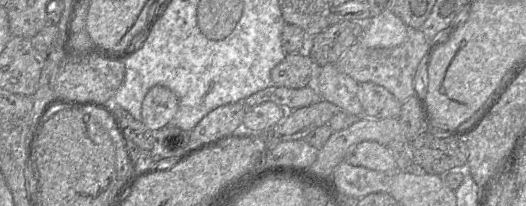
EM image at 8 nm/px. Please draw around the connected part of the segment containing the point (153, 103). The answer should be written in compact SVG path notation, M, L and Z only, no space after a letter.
M153 86L142 102L142 122L151 131L166 126L178 110L178 98L169 88Z

